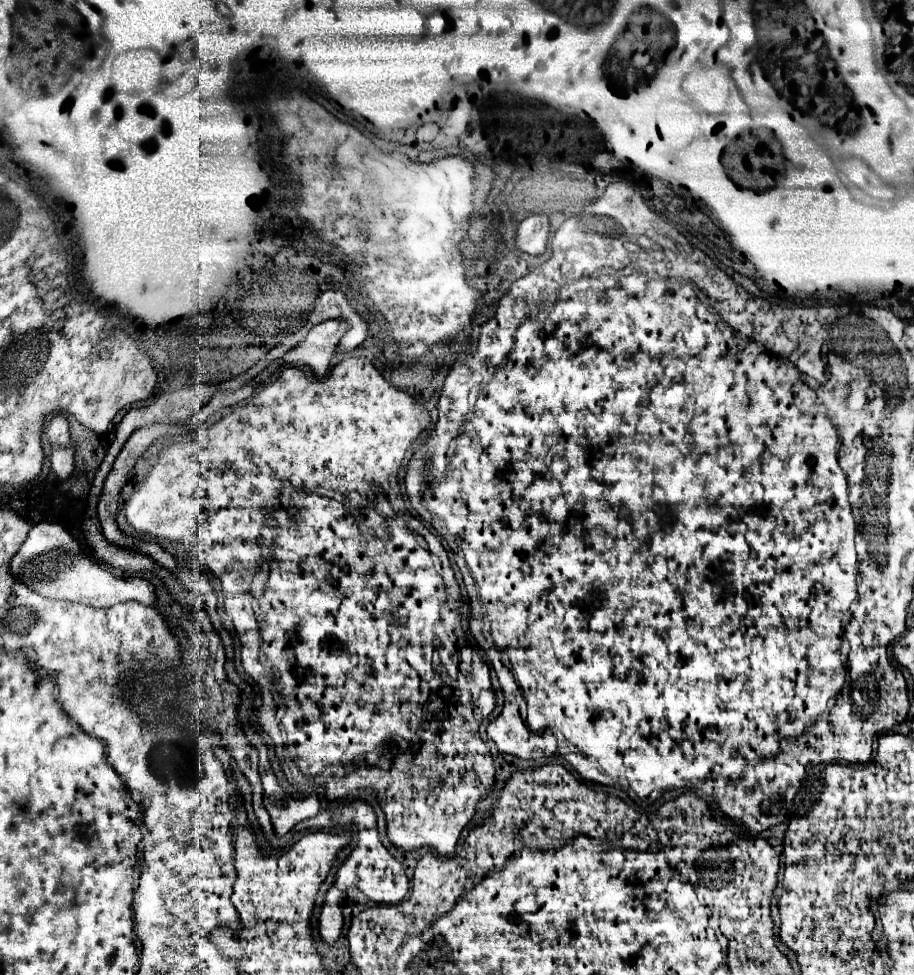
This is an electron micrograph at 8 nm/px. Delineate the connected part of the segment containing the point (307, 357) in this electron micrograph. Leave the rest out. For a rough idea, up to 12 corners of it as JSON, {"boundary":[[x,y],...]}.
{"boundary":[[342,320],[314,326],[280,362],[324,376],[346,330]]}

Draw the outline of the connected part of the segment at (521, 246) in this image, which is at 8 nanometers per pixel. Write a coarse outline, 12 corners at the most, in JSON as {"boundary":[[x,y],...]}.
{"boundary":[[544,214],[524,218],[516,230],[516,250],[542,254],[550,220]]}

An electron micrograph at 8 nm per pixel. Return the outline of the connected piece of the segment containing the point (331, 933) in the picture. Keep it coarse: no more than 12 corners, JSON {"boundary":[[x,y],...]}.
{"boundary":[[340,898],[334,908],[322,908],[318,930],[332,944],[344,926]]}

